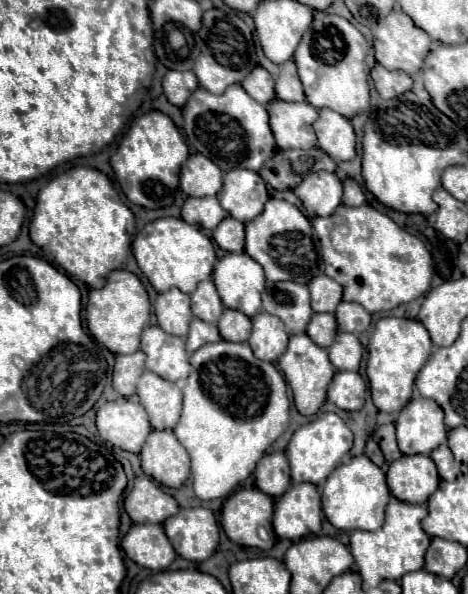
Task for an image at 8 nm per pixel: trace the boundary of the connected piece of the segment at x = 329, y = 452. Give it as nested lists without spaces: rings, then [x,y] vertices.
[[[323,413],[319,419],[301,425],[293,433],[293,437],[285,449],[285,455],[291,465],[291,481],[319,485],[339,465],[341,457],[349,453],[351,445],[353,445],[353,433],[337,413]]]

